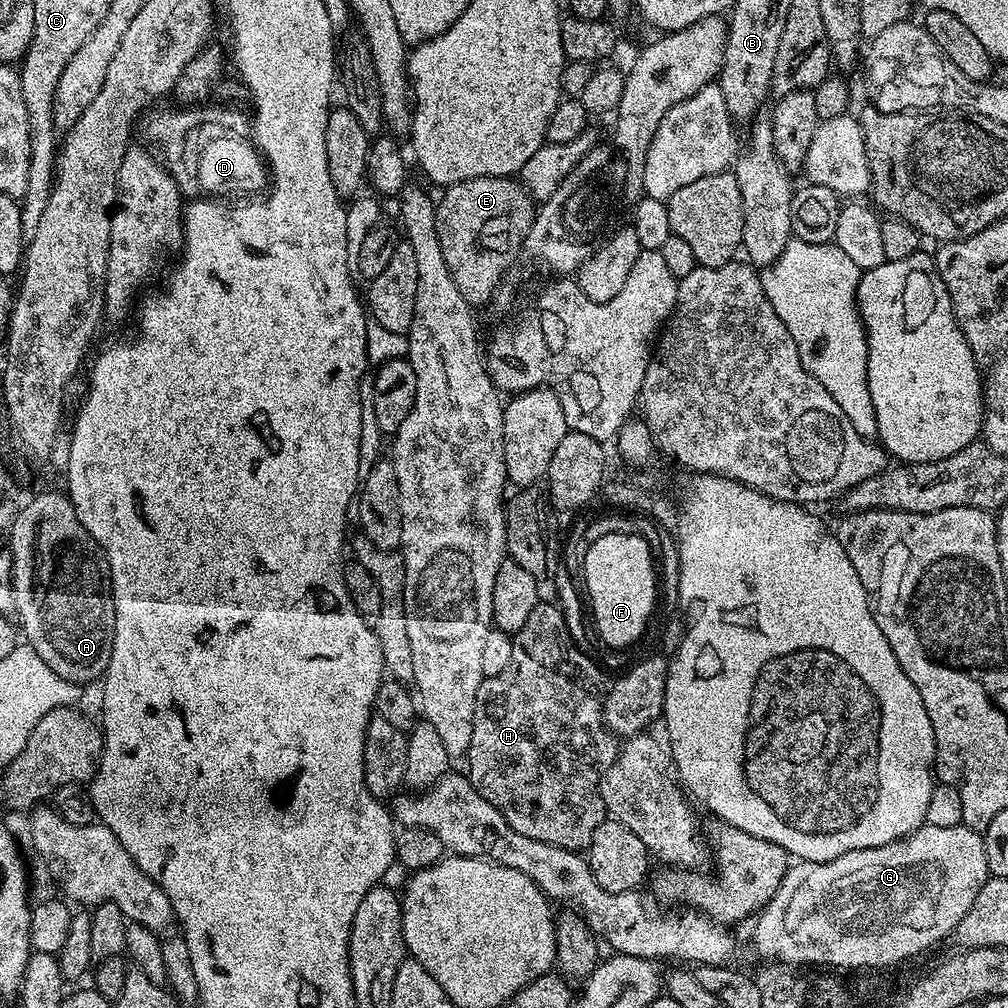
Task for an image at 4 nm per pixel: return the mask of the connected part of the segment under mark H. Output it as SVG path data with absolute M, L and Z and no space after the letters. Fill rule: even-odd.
M537 603L534 610L530 610L530 618L526 618L522 630L518 630L512 636L513 652L510 654L510 662L502 674L486 676L478 686L478 694L474 698L474 734L470 734L470 746L466 753L468 769L466 775L468 781L514 826L518 834L526 834L526 838L538 838L538 842L546 842L550 846L565 848L571 852L580 852L587 849L588 843L594 838L594 830L598 830L600 823L606 819L604 811L604 800L600 796L600 780L610 770L614 758L620 753L621 741L613 733L608 731L604 724L604 696L602 688L600 692L600 668L576 645L572 632L568 629L568 620L560 609L559 603L541 604Z

